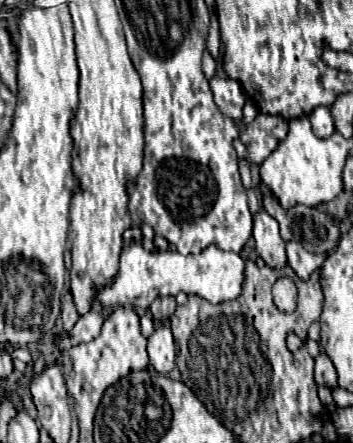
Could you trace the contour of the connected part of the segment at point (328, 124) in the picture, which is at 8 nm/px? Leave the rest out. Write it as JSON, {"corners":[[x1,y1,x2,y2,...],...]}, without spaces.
{"corners":[[323,106,315,108,315,112,311,112,311,116,309,116,309,122,311,122,313,134,317,138,327,138,327,136,331,136,335,132,329,108,323,108]]}

